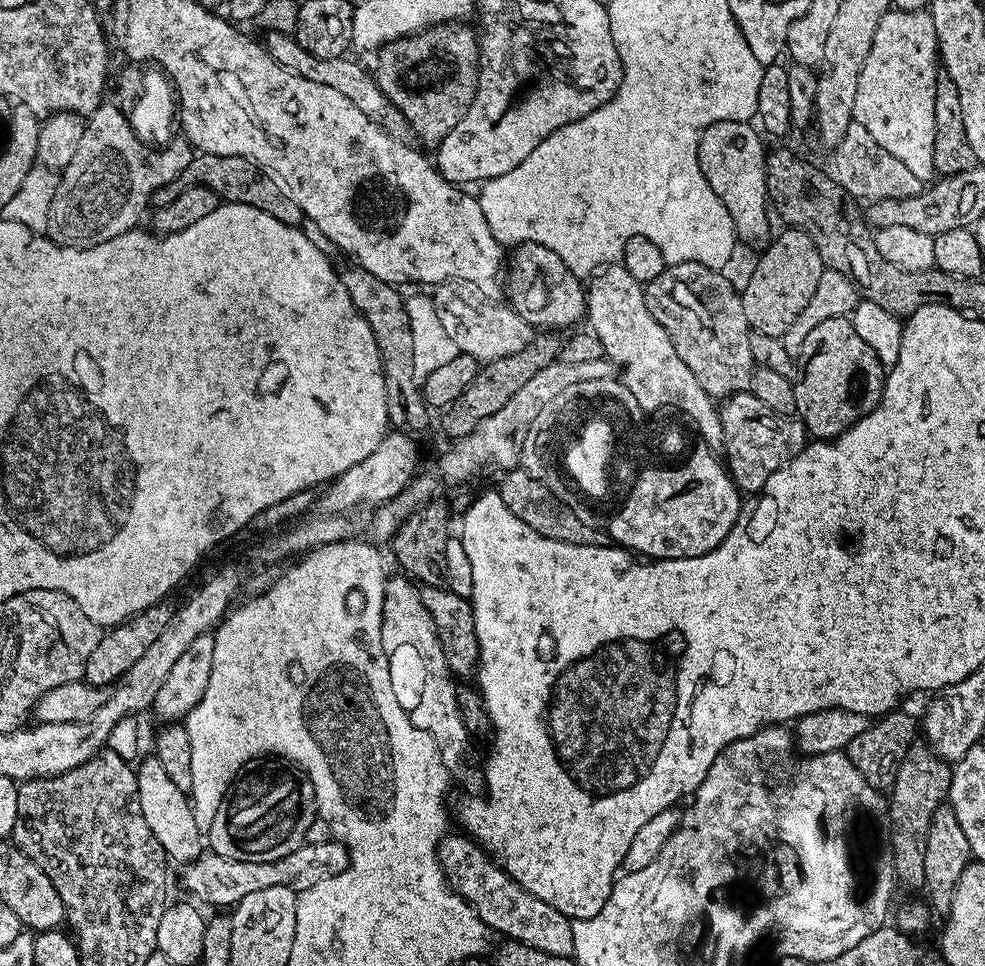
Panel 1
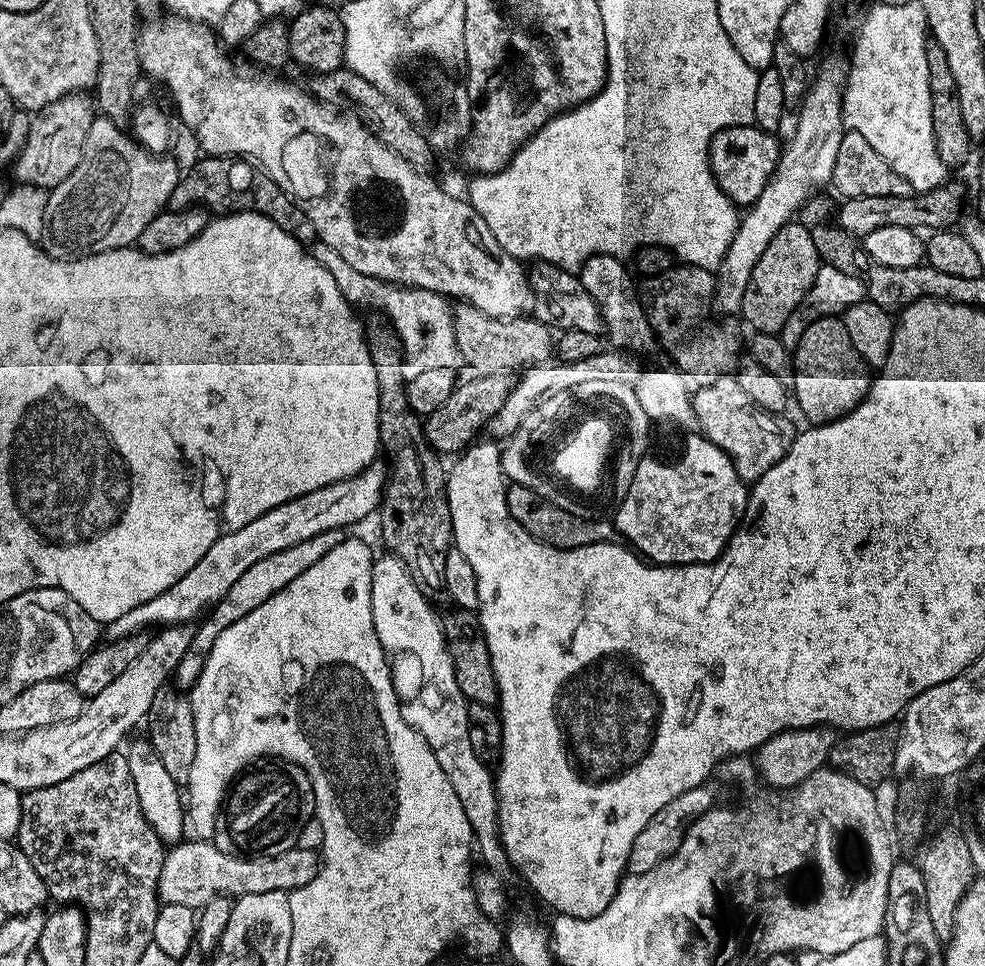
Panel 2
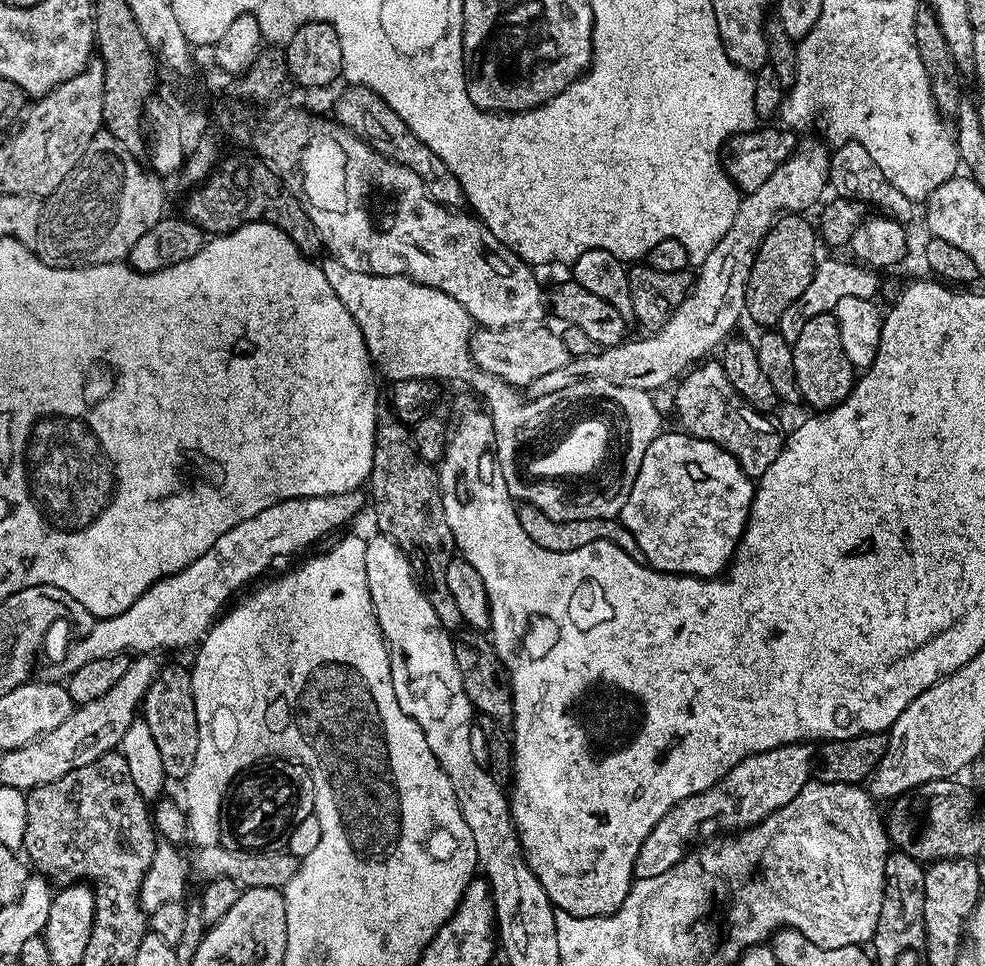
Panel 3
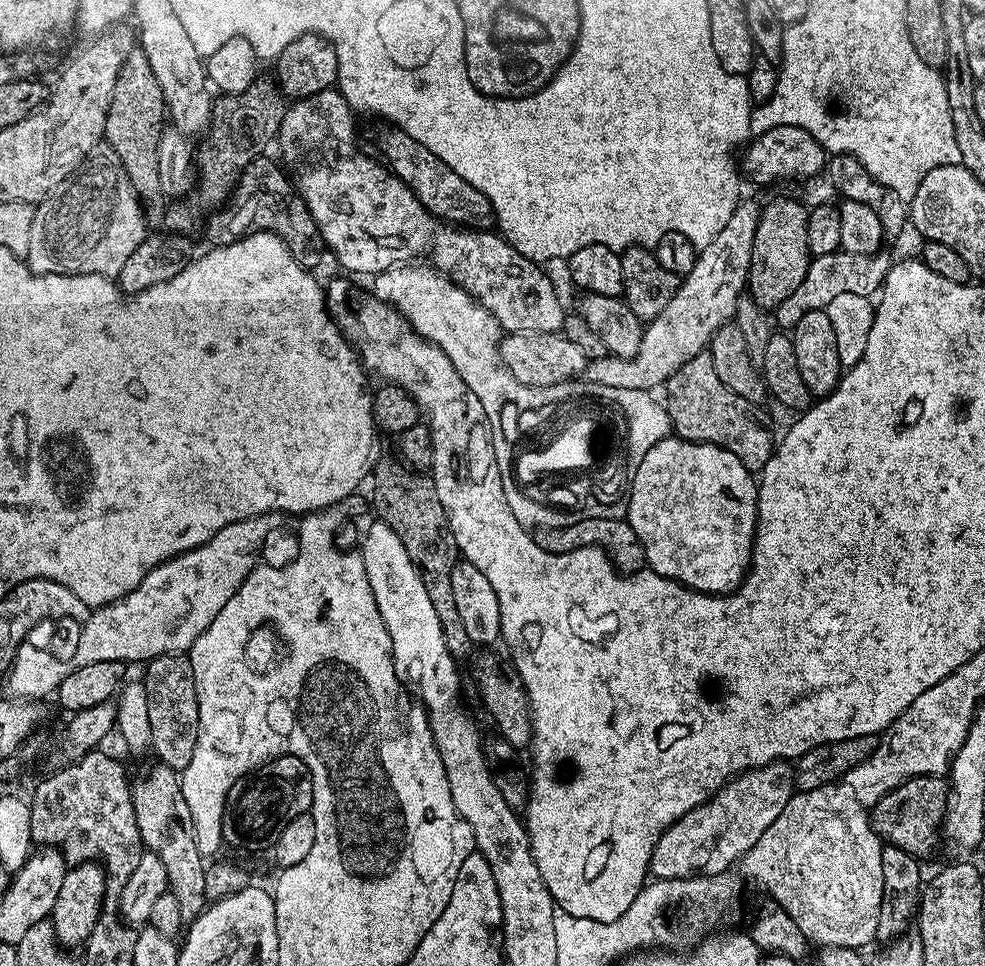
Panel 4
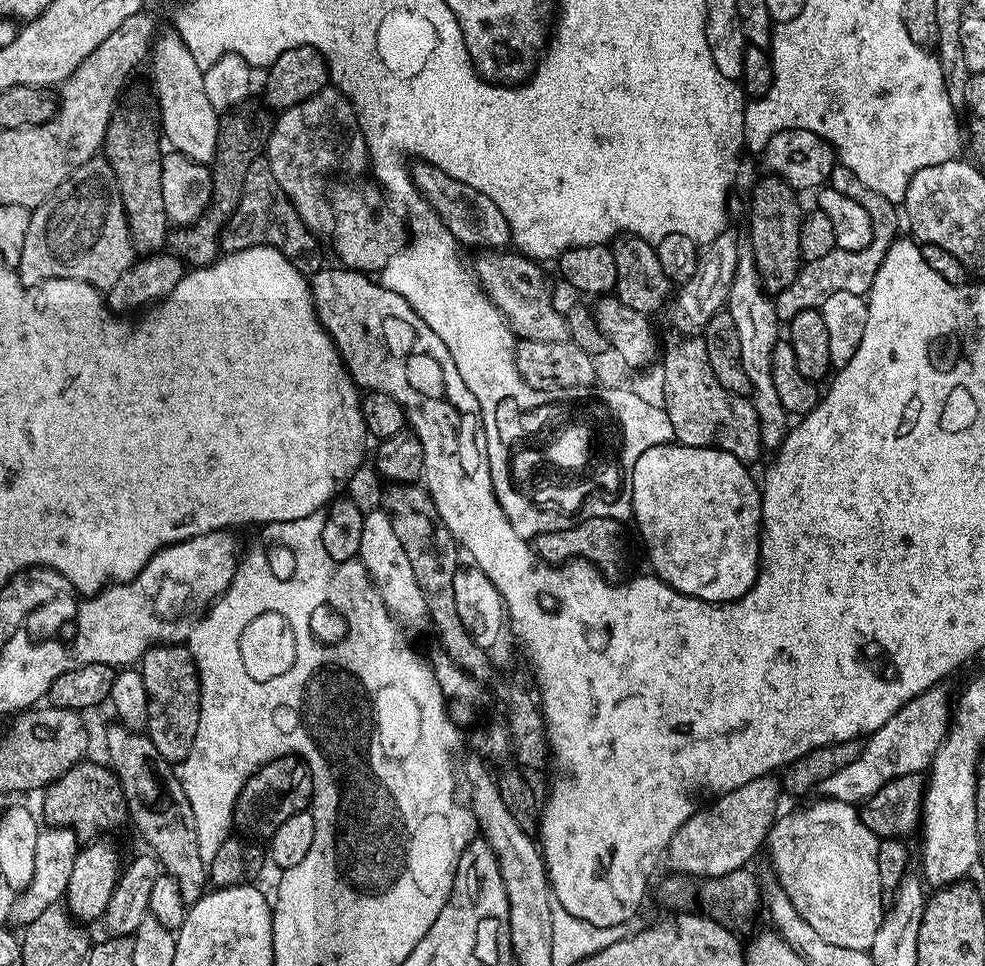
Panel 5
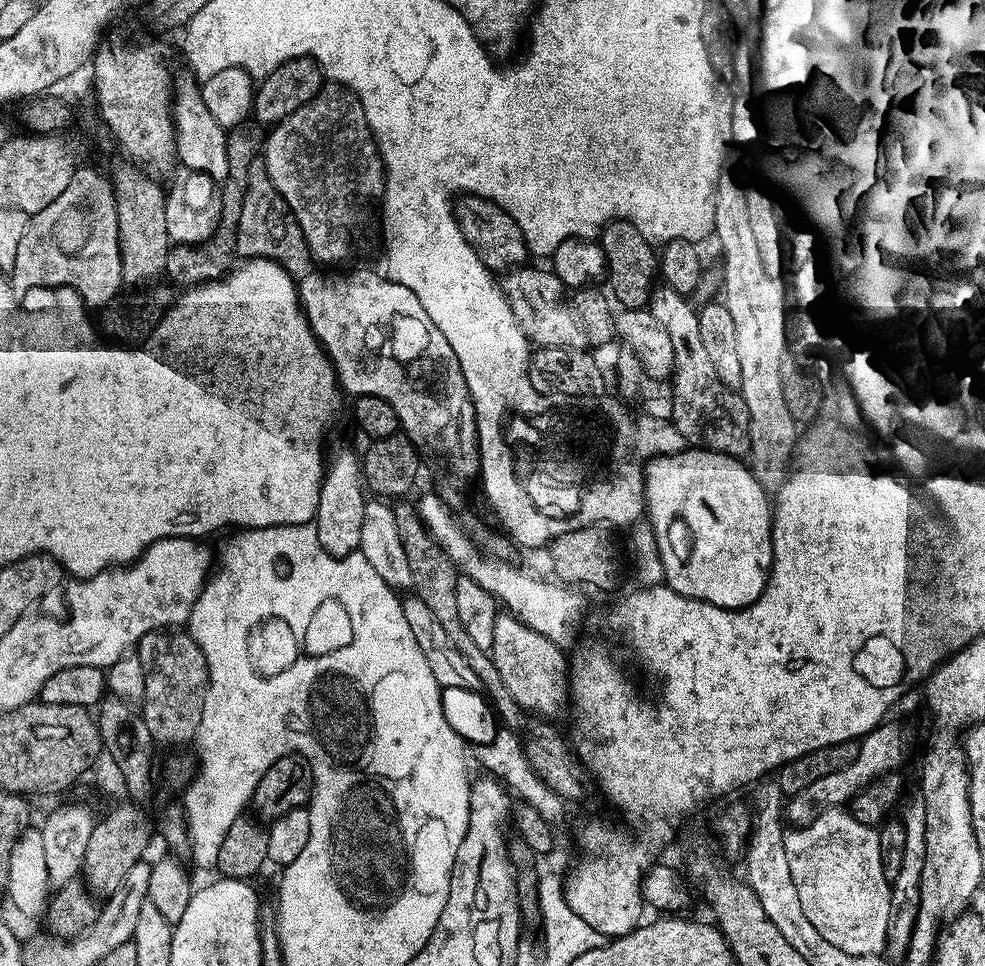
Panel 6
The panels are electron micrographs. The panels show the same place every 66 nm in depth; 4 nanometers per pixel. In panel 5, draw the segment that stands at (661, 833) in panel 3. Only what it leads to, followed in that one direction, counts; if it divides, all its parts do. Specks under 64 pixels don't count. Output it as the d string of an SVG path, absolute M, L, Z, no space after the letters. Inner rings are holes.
M759 776L754 782L746 782L746 786L738 786L738 790L728 792L724 796L718 796L707 806L700 809L689 818L686 823L670 838L670 846L666 853L666 864L676 874L688 875L695 878L707 878L709 876L721 876L730 874L734 870L745 867L748 859L759 848L765 847L768 832L778 819L776 807L780 804L782 788L779 783L775 784L772 776Z

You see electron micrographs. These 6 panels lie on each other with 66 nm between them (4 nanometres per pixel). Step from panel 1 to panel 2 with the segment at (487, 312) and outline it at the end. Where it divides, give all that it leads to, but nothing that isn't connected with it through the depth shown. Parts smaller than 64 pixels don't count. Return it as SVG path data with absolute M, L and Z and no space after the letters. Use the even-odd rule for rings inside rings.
M460 302L453 307L452 325L462 361L465 365L469 364L473 368L471 371L476 374L485 372L516 374L533 365L545 363L554 352L554 336L551 336L553 333L549 325L535 318L499 320L482 314L482 310L478 310L473 304Z

